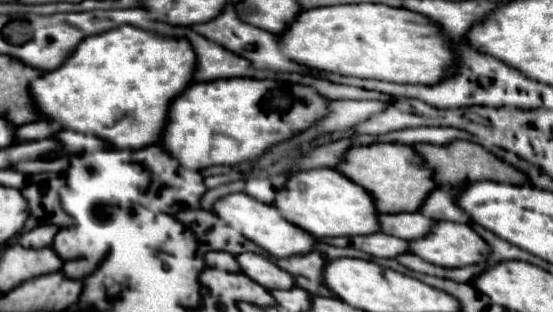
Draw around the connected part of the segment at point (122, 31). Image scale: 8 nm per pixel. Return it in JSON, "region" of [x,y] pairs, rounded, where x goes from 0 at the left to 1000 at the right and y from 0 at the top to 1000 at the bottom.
{"region":[[[222,80],[157,119],[107,221],[81,234],[56,272],[56,311],[78,375],[96,381],[110,413],[175,433],[215,478],[259,478],[288,458],[288,420],[295,420],[295,394],[302,394],[302,343],[309,343],[309,317],[324,311],[349,266],[353,215],[356,183],[342,125],[295,119],[288,106]]]}

